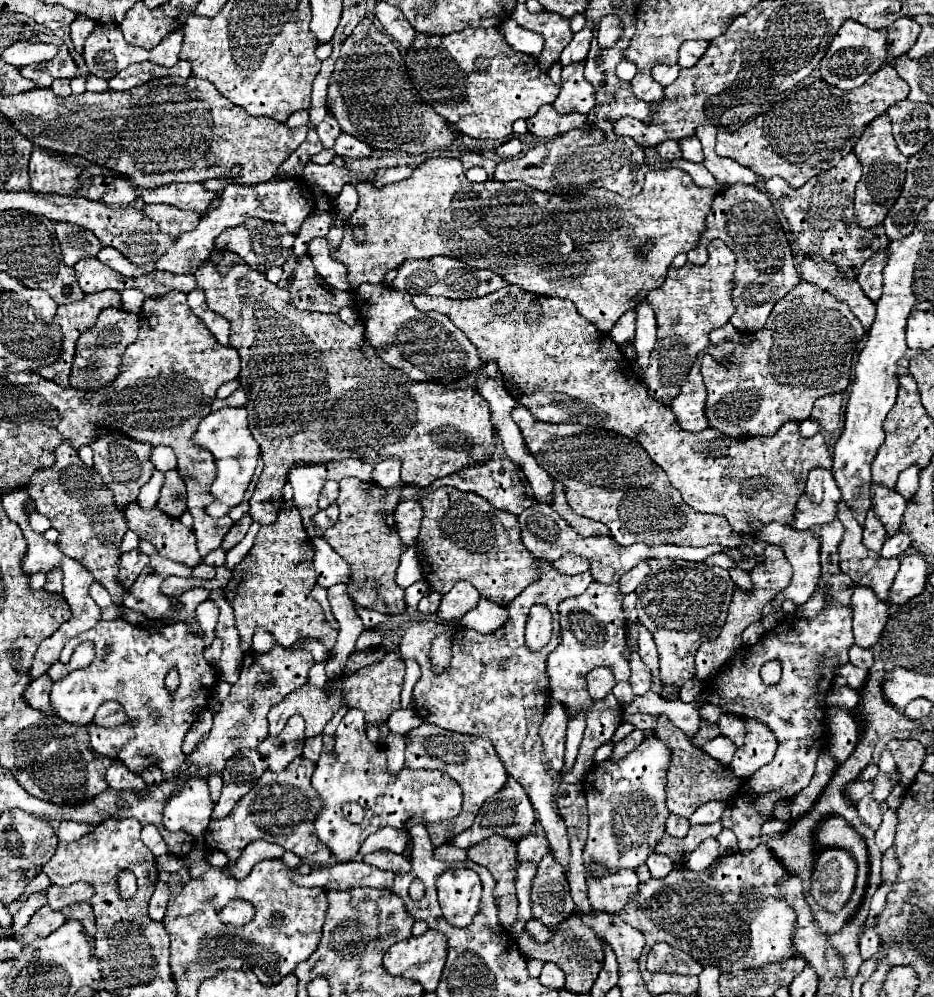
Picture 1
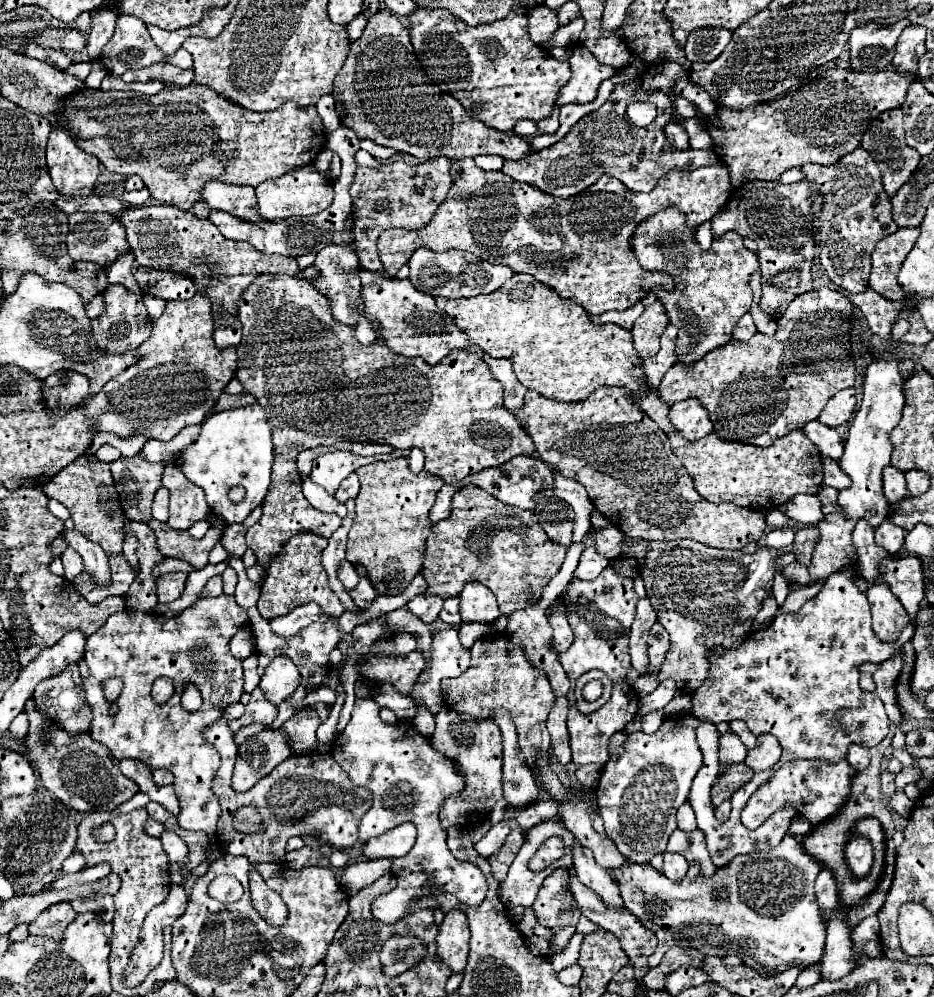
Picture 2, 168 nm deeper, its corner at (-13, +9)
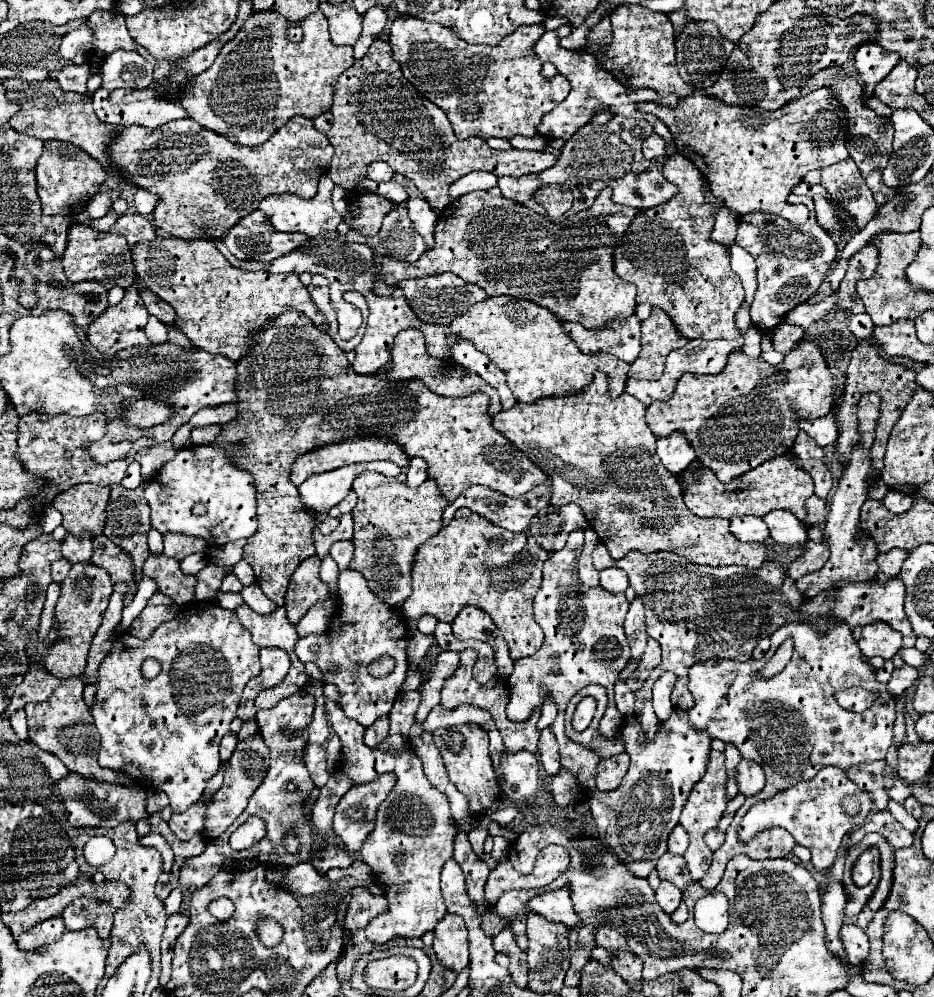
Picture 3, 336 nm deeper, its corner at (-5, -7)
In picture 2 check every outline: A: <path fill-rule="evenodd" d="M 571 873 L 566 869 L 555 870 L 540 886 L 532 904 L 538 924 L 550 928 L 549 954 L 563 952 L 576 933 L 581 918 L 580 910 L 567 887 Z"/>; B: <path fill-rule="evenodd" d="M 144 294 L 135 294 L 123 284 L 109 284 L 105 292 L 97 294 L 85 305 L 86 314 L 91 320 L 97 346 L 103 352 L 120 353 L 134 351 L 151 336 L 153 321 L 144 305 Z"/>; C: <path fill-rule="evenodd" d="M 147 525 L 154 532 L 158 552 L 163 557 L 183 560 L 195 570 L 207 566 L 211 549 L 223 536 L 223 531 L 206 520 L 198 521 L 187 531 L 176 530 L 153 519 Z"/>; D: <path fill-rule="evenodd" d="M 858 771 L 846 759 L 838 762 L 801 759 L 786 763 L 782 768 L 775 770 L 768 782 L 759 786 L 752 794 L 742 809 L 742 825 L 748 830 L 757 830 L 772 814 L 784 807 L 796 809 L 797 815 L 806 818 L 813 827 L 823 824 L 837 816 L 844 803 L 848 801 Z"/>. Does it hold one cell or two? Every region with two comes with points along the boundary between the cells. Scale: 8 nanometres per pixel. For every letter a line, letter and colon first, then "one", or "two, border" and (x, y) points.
A: one
B: two, border (103, 293), (103, 310), (91, 321)
C: two, border (211, 525), (199, 539), (196, 539), (186, 531)
D: one

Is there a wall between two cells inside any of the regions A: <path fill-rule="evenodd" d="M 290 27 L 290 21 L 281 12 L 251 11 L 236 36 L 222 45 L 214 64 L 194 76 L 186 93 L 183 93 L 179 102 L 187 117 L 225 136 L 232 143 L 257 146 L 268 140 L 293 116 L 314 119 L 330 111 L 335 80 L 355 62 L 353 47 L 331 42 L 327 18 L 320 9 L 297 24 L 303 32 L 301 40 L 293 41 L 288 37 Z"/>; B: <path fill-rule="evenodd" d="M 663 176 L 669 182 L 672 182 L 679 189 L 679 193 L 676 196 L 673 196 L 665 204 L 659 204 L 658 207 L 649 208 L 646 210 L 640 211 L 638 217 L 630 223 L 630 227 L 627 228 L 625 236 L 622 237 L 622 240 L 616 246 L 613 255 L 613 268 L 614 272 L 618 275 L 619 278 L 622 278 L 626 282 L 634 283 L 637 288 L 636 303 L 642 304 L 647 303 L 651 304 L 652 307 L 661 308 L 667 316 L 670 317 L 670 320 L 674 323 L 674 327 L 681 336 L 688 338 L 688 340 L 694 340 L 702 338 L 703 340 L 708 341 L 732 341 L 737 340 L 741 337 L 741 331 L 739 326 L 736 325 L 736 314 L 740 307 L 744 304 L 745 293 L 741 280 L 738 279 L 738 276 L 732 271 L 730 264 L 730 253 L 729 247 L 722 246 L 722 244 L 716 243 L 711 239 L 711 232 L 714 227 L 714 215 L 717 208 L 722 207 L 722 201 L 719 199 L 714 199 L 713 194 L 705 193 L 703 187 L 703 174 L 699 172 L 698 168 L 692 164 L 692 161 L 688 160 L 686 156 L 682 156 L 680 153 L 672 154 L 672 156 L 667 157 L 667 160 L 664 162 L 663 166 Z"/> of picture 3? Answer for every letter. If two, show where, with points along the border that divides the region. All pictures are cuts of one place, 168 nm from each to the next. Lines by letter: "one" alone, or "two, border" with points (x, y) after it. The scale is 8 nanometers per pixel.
A: one
B: one

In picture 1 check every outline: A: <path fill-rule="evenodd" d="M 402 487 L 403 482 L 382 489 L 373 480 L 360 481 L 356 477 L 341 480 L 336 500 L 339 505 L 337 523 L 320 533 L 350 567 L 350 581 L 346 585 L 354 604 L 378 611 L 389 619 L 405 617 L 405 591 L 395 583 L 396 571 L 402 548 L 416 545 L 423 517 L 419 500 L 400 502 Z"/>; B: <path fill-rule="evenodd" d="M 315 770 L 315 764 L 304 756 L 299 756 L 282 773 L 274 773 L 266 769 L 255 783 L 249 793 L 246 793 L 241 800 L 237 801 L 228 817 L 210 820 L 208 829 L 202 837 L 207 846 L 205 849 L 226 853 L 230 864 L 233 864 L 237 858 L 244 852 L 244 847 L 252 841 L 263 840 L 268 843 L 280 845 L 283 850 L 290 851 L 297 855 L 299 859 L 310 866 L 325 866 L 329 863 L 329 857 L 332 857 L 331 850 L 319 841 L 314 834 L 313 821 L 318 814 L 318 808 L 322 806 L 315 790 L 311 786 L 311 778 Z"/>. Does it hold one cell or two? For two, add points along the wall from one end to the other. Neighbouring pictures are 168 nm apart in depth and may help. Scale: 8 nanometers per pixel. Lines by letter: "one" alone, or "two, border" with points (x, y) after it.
A: two, border (399, 501), (394, 508), (393, 525), (397, 536), (404, 545)
B: one

